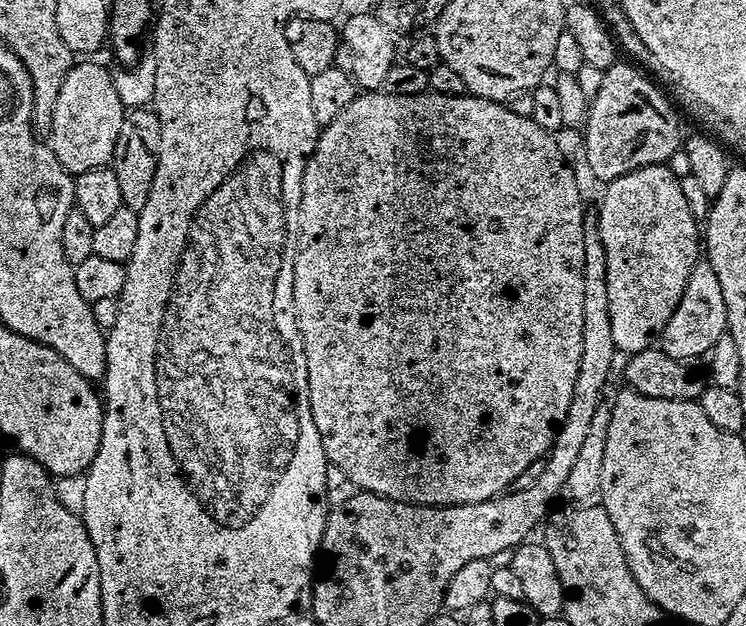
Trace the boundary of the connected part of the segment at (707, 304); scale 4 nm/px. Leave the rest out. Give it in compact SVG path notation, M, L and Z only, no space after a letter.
M707 258L697 259L693 263L690 278L686 278L686 290L682 290L682 298L677 300L678 306L674 314L670 314L670 322L666 322L663 332L658 337L658 347L672 359L691 362L690 360L711 353L728 330L726 298L722 298L718 274L714 274L714 266Z

